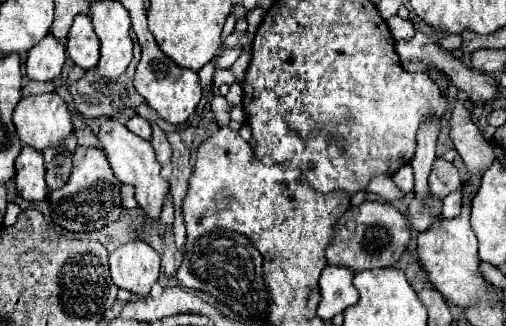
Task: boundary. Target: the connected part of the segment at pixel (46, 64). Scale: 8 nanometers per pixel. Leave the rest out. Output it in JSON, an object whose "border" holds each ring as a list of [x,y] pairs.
{"border":[[[44,36],[40,44],[36,44],[26,58],[26,74],[30,80],[54,80],[60,76],[62,66],[66,62],[66,48],[60,40],[52,36]]]}

